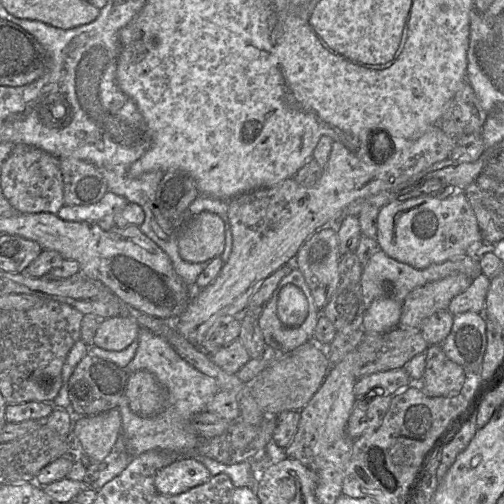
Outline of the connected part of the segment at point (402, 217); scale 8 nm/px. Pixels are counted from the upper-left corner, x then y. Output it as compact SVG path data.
M463 191L445 198L419 196L395 200L380 208L376 240L389 257L416 269L457 260L468 248L482 241L477 219Z

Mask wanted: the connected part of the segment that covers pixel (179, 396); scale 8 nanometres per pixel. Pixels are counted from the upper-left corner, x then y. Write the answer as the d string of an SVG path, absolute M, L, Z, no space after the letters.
M140 328L137 339L138 347L135 356L125 369L129 374L136 371L153 374L166 390L166 405L158 414L142 417L130 409L127 398L125 395L122 396L122 402L116 409L122 419L121 437L124 440L124 450L131 458L150 450L168 450L183 457L193 457L208 468L211 476L224 473L230 477L235 488L252 487L256 491L258 476L253 472L250 460L226 465L196 452L202 438L195 432L191 421L196 414L207 411L206 406L220 390L216 380L181 358L164 338L150 330Z

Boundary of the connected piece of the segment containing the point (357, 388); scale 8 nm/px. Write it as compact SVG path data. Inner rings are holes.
M394 369L377 372L359 378L353 388L356 398L366 397L372 390L372 395L395 395L412 384L408 373L404 369Z

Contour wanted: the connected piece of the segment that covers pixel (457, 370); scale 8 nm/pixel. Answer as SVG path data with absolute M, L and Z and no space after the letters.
M429 345L425 351L426 364L418 386L430 397L453 396L460 393L467 372L450 360L442 345Z

